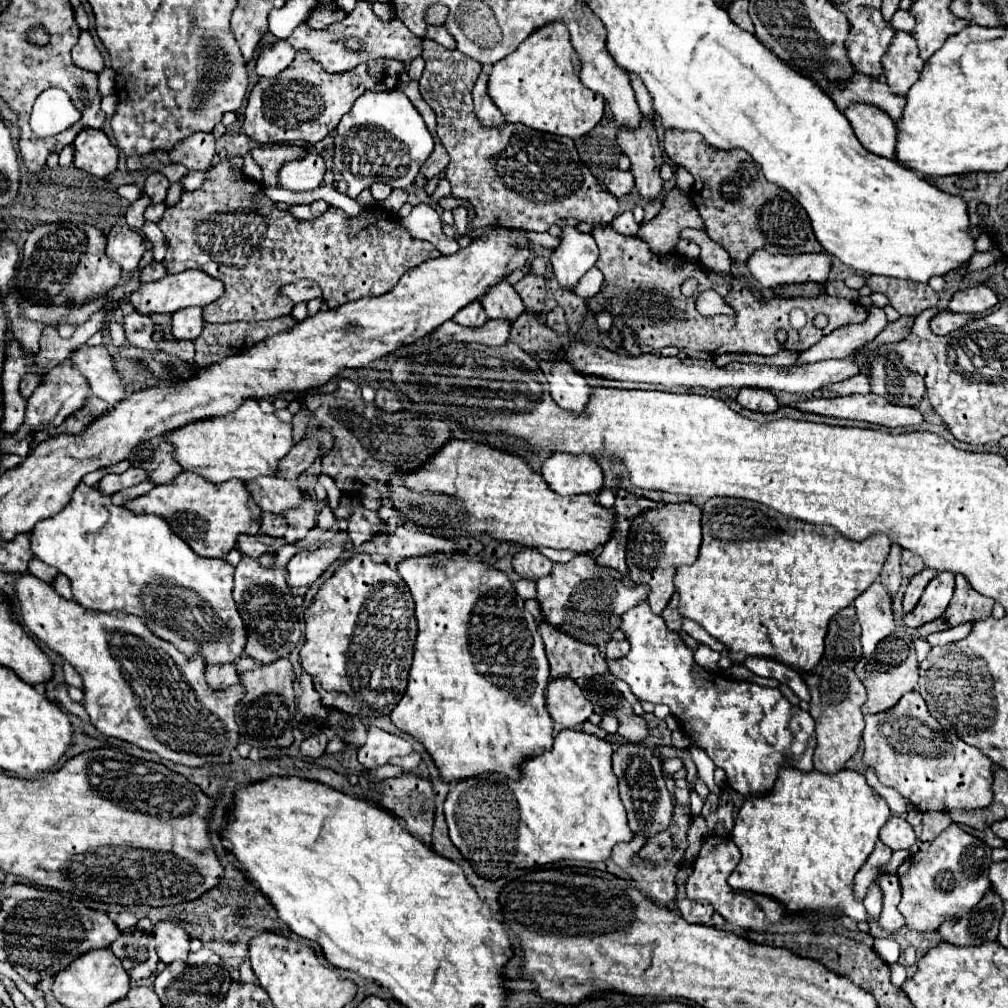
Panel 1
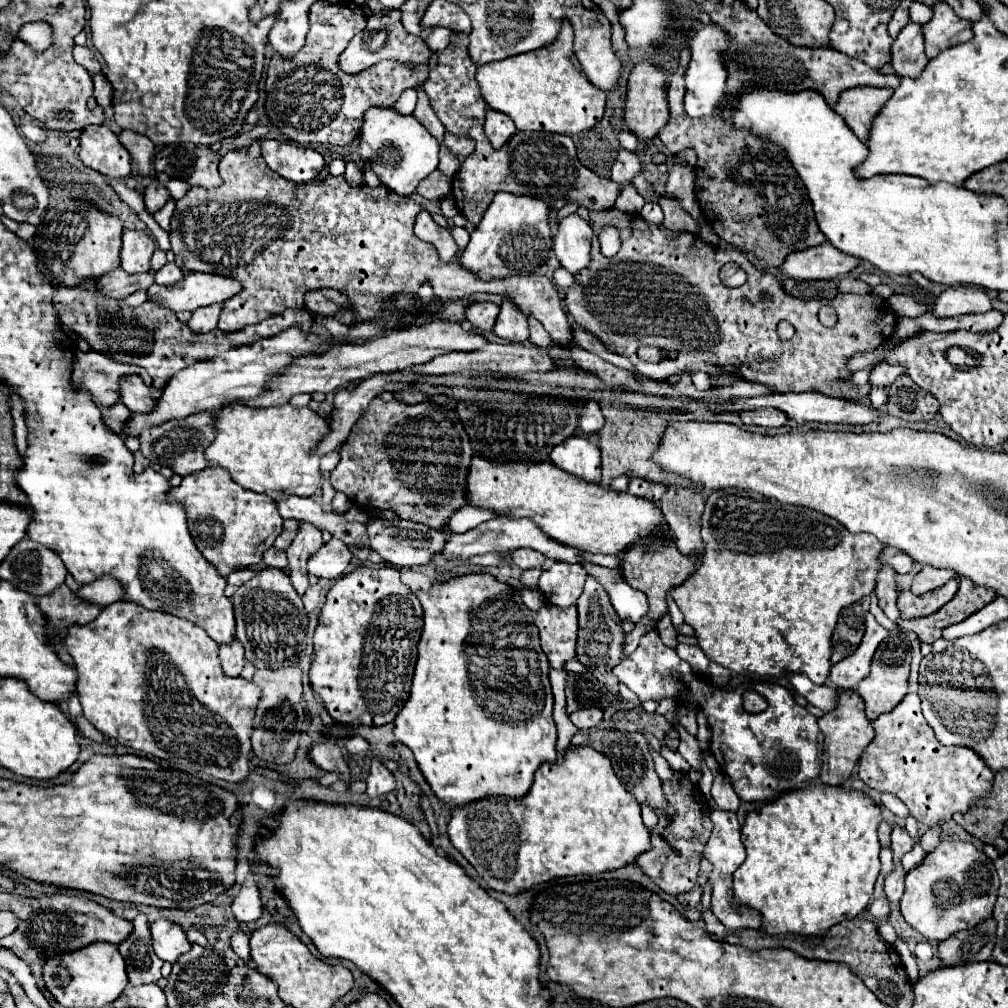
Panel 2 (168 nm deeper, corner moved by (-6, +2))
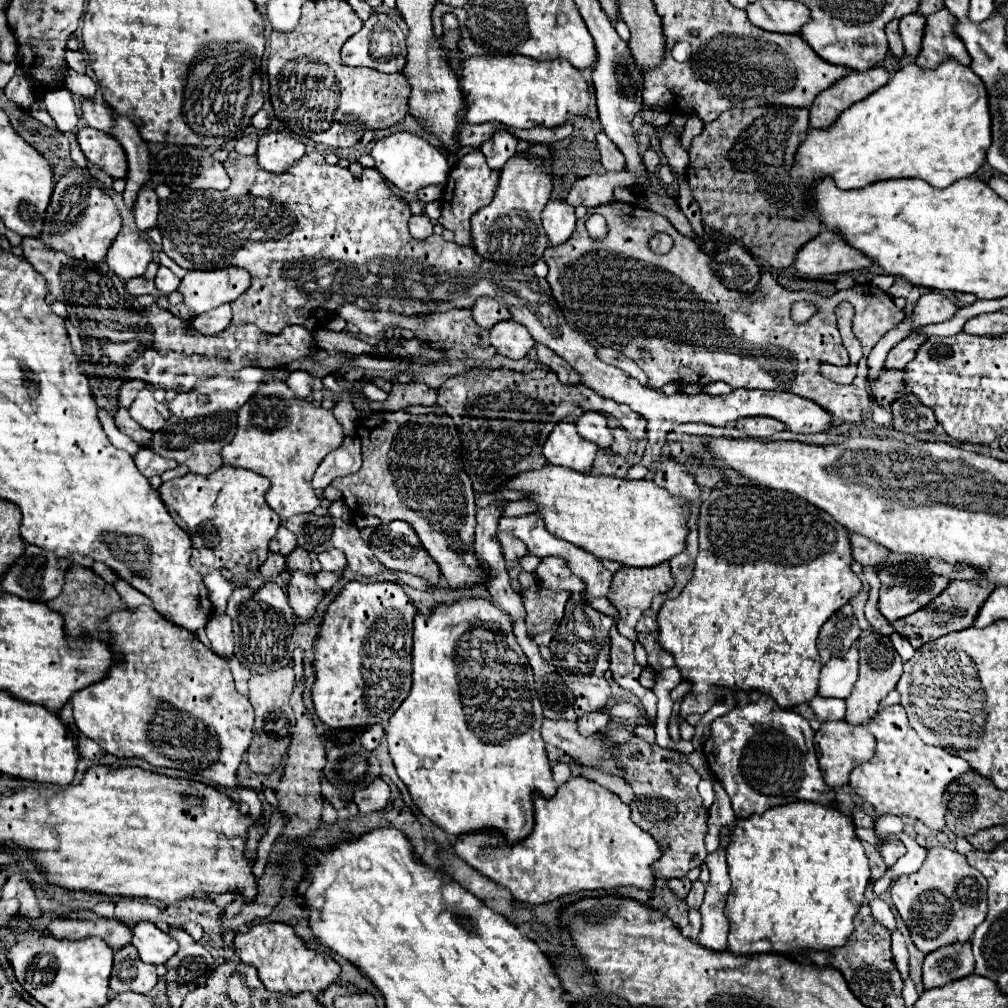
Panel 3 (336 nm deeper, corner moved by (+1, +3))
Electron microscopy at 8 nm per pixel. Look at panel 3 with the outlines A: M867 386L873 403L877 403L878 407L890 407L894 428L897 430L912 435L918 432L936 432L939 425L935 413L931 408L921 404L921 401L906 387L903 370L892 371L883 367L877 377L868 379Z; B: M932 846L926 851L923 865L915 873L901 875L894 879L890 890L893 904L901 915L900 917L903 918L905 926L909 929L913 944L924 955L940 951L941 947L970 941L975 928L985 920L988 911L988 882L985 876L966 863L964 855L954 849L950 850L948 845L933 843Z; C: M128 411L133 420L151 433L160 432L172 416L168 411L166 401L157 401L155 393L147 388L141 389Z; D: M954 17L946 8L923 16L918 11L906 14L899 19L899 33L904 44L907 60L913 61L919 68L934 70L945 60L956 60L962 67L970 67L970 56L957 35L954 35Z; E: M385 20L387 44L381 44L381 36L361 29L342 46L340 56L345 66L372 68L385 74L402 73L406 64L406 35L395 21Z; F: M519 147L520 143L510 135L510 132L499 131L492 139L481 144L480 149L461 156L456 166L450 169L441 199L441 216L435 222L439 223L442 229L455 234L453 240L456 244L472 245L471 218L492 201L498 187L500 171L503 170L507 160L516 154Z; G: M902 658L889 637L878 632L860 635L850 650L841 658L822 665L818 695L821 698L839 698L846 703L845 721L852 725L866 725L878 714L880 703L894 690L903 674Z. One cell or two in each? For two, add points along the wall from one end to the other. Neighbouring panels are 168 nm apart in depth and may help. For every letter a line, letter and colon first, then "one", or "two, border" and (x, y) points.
A: two, border (908, 390), (903, 397), (897, 399), (889, 406)
B: one
C: one
D: two, border (926, 16), (921, 47), (918, 54), (911, 60)
E: one
F: two, border (480, 149), (479, 151), (484, 156), (487, 165), (499, 171)
G: two, border (858, 641), (855, 645), (858, 663), (857, 677), (845, 700)

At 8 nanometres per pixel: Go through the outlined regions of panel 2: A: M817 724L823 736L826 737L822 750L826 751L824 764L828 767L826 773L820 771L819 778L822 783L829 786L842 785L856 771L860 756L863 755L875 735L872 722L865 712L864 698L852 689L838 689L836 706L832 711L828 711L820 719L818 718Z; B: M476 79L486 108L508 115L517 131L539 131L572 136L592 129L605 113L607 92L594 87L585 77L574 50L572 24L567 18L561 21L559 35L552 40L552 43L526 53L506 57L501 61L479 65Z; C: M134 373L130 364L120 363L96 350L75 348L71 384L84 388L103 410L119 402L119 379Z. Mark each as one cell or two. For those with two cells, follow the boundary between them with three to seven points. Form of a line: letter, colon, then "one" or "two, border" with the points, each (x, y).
A: one
B: one
C: one

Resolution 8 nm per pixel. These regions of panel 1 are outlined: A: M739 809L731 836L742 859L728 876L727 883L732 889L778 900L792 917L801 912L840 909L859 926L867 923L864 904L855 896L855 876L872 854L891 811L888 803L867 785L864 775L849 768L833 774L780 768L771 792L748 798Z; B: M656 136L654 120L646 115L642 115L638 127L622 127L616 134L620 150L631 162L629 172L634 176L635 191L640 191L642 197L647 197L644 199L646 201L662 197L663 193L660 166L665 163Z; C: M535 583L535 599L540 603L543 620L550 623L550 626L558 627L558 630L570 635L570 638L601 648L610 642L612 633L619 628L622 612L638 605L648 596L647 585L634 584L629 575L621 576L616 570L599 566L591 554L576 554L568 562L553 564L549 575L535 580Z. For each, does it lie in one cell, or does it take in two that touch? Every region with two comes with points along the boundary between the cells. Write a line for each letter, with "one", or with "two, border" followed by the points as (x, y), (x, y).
A: one
B: one
C: one

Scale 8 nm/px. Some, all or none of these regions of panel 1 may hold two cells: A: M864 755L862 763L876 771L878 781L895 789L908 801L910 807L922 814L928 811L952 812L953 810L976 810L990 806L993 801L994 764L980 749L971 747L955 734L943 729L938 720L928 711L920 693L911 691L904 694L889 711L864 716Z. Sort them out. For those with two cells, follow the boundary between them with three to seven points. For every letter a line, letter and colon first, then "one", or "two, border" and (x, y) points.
A: one

